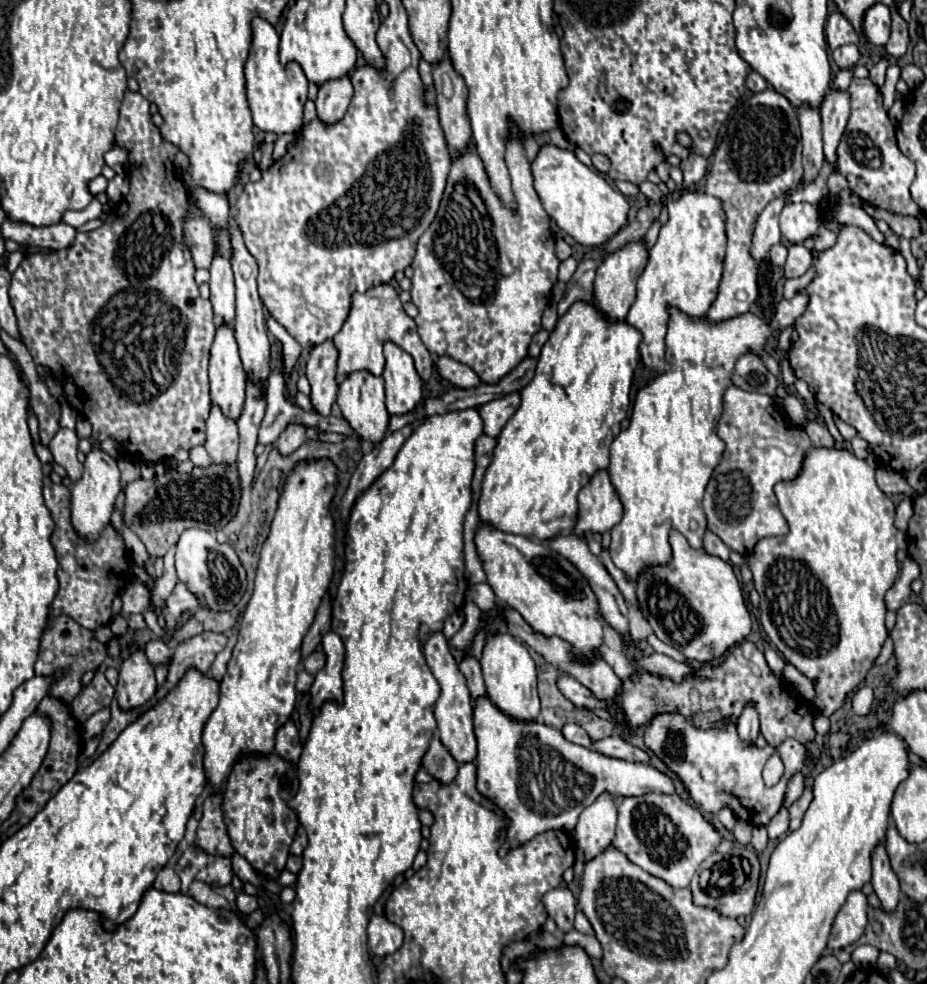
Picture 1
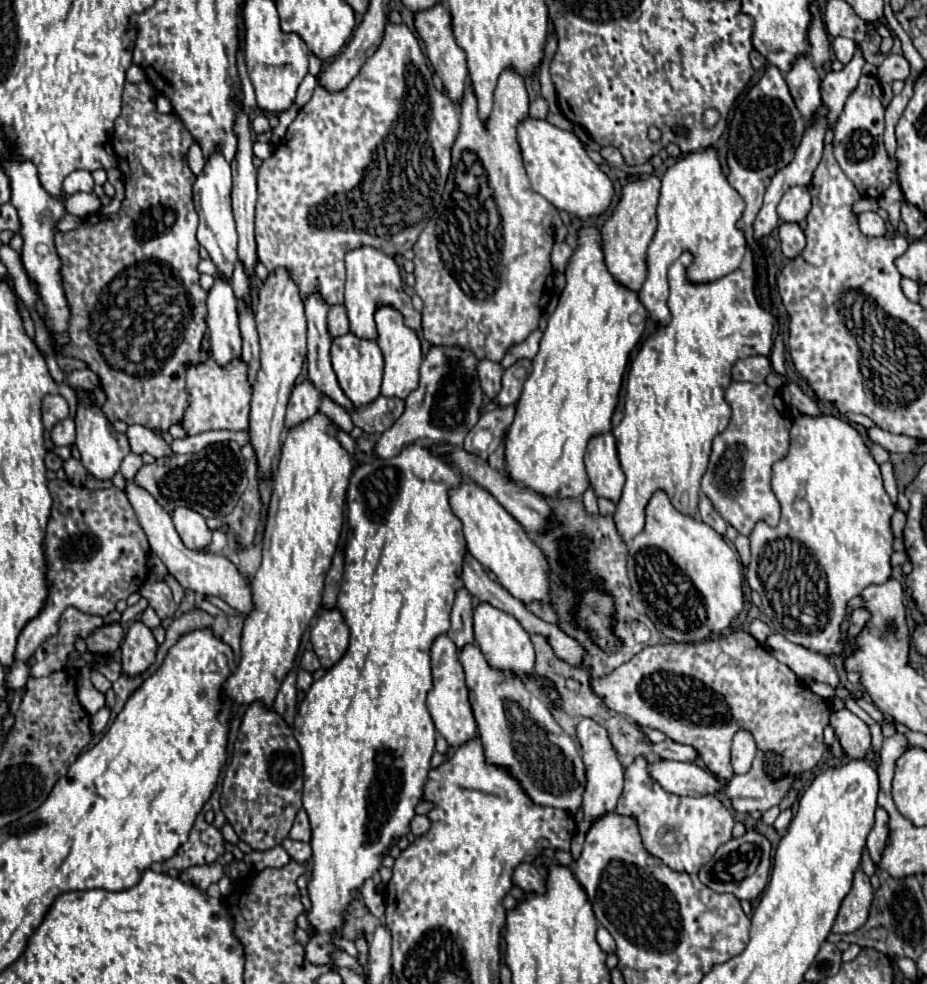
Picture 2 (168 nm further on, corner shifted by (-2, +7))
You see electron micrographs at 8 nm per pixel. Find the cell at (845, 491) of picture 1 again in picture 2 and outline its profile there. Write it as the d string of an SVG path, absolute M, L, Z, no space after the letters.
M802 415L792 425L788 455L774 463L772 491L782 505L782 519L776 529L766 523L754 527L750 535L752 561L746 567L746 581L760 593L762 611L776 633L820 655L846 657L850 641L844 637L842 623L848 621L846 633L858 637L872 619L866 607L848 611L848 601L858 597L868 585L886 583L892 573L890 557L894 553L894 535L890 521L896 507L884 489L880 467L870 457L860 433L844 419L832 415L816 419Z

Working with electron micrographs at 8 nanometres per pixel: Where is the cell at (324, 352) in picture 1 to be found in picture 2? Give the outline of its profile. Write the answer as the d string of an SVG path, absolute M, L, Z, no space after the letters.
M342 305L332 307L328 311L328 333L332 339L342 337L348 333L348 319L346 319L346 309Z

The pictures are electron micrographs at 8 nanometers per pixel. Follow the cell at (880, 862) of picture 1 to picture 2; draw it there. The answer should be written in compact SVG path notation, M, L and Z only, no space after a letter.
M878 807L876 823L874 823L874 827L872 827L870 835L868 835L868 843L866 843L868 853L870 853L876 869L880 865L880 861L882 861L882 851L886 847L886 839L888 839L888 815L886 815L884 809Z

